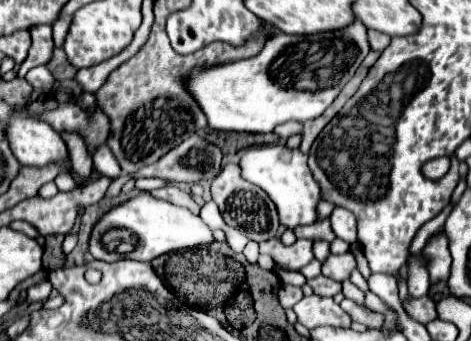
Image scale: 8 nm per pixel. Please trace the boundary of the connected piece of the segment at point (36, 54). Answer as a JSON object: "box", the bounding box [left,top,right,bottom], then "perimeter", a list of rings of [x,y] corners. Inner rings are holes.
{"box":[18,25,54,77],"perimeter":[[[38,25],[36,29],[30,29],[30,35],[32,35],[32,45],[30,45],[28,57],[18,67],[18,77],[24,77],[26,71],[36,65],[46,65],[54,49],[52,29],[48,25]]]}

